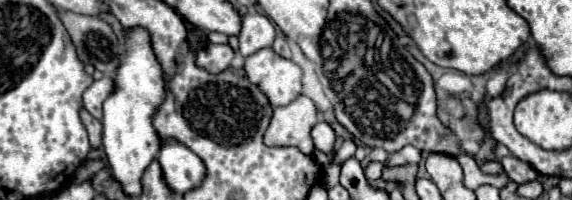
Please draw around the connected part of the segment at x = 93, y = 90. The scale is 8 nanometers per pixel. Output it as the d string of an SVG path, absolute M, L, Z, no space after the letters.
M102 77L100 81L94 81L86 91L84 91L84 107L96 117L102 119L102 103L104 99L112 93L114 89L114 79L112 77Z

